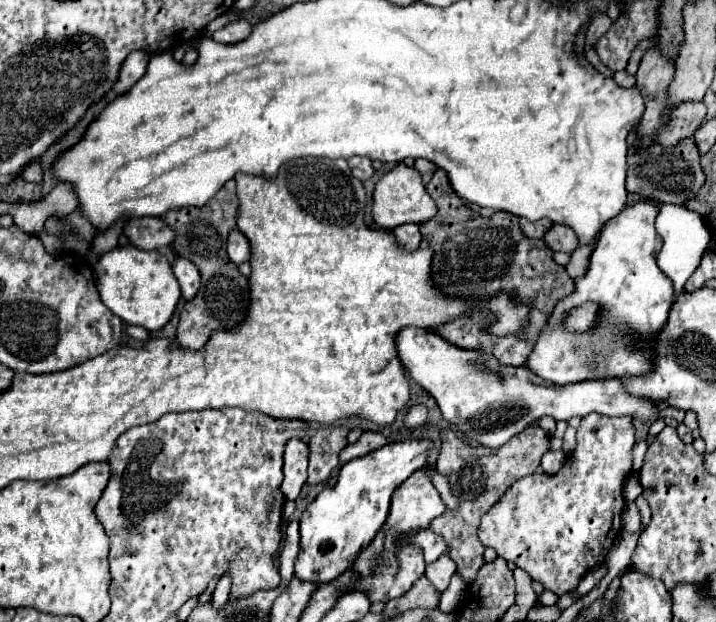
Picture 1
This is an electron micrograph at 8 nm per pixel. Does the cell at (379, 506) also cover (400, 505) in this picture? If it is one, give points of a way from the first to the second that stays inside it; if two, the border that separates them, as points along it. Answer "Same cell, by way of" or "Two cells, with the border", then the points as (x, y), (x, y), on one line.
Two cells, with the border (369, 545), (389, 515), (391, 500), (395, 490), (401, 484), (404, 484), (405, 480), (408, 480), (416, 471), (420, 471)

